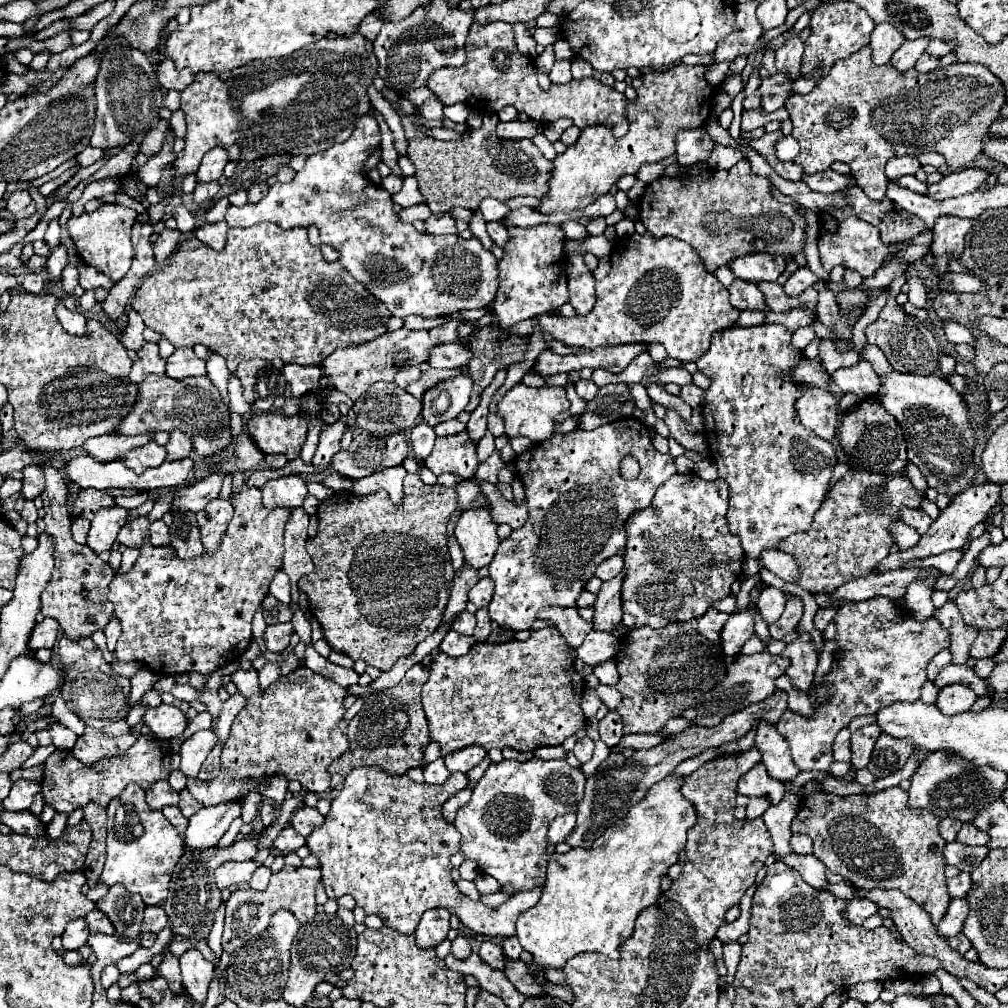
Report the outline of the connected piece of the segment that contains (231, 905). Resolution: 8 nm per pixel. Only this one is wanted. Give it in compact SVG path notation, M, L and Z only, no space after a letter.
M284 866L280 872L270 876L270 884L264 892L250 890L250 888L232 892L230 900L226 902L226 926L224 926L224 936L222 936L222 948L226 952L234 952L242 948L242 944L250 944L250 940L254 940L254 936L258 936L266 928L266 924L270 924L272 914L280 908L292 910L294 916L302 924L310 922L310 918L316 914L314 890L316 890L316 884L320 882L320 876L322 876L320 868Z

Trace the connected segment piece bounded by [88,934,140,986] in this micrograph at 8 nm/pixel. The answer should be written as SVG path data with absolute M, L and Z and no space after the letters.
M90 934L88 936L88 946L92 948L92 952L98 956L96 960L96 970L98 970L98 986L100 984L100 972L104 970L104 966L108 964L116 964L116 960L134 954L140 944L138 942L122 942L116 936L106 936L106 934Z

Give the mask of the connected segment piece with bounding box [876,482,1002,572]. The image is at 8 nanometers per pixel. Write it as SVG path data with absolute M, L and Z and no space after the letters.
M982 482L982 484L974 484L974 488L968 488L966 492L958 494L950 506L946 510L940 512L938 520L932 522L932 528L922 536L920 544L916 548L910 548L910 550L902 550L902 552L896 552L896 554L888 554L882 564L876 568L876 572L886 572L886 570L898 570L902 568L904 562L912 560L912 558L924 558L924 556L930 556L930 554L940 554L940 552L946 552L946 550L956 550L956 548L964 548L968 544L968 534L970 530L984 522L990 514L990 510L996 506L998 498L1000 498L1000 488L1002 484L994 484L994 482Z

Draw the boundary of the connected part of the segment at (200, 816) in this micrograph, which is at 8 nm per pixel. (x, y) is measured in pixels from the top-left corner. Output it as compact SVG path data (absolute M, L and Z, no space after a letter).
M238 802L198 810L190 818L190 824L182 836L184 852L204 850L214 846L220 840L220 836L228 830L232 820L240 816L240 810L242 806Z

